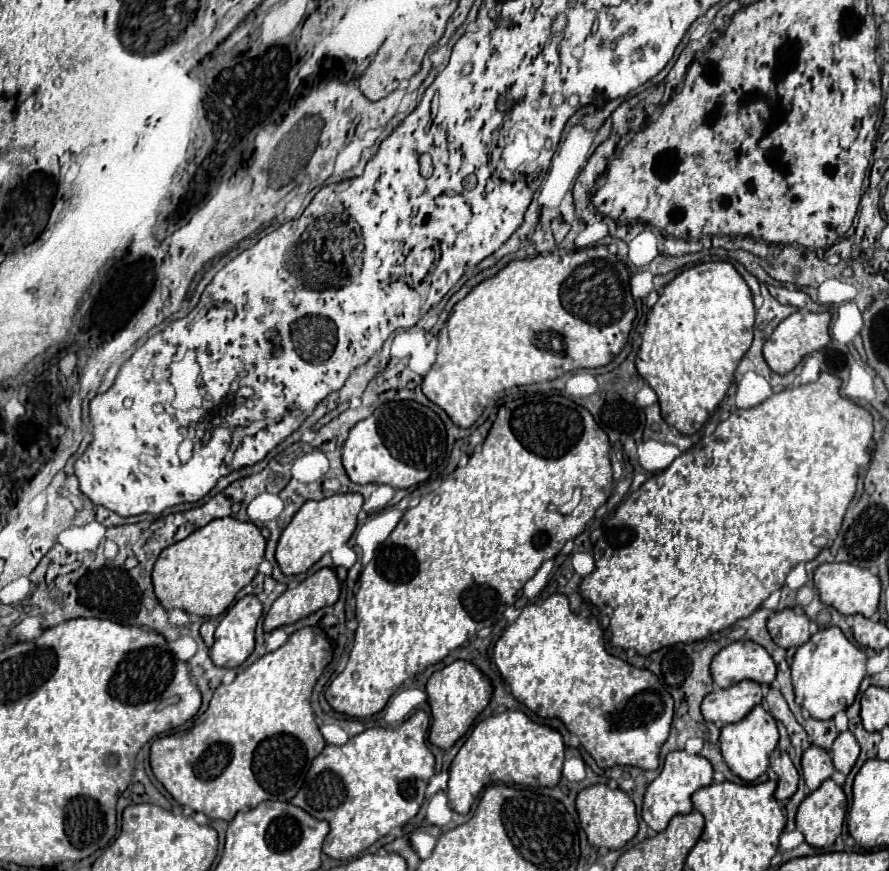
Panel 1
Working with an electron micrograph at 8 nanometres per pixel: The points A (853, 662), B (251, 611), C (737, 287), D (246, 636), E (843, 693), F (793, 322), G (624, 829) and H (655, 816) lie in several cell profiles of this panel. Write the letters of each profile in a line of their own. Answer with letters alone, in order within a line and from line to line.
A E
B D
C
F
G
H

